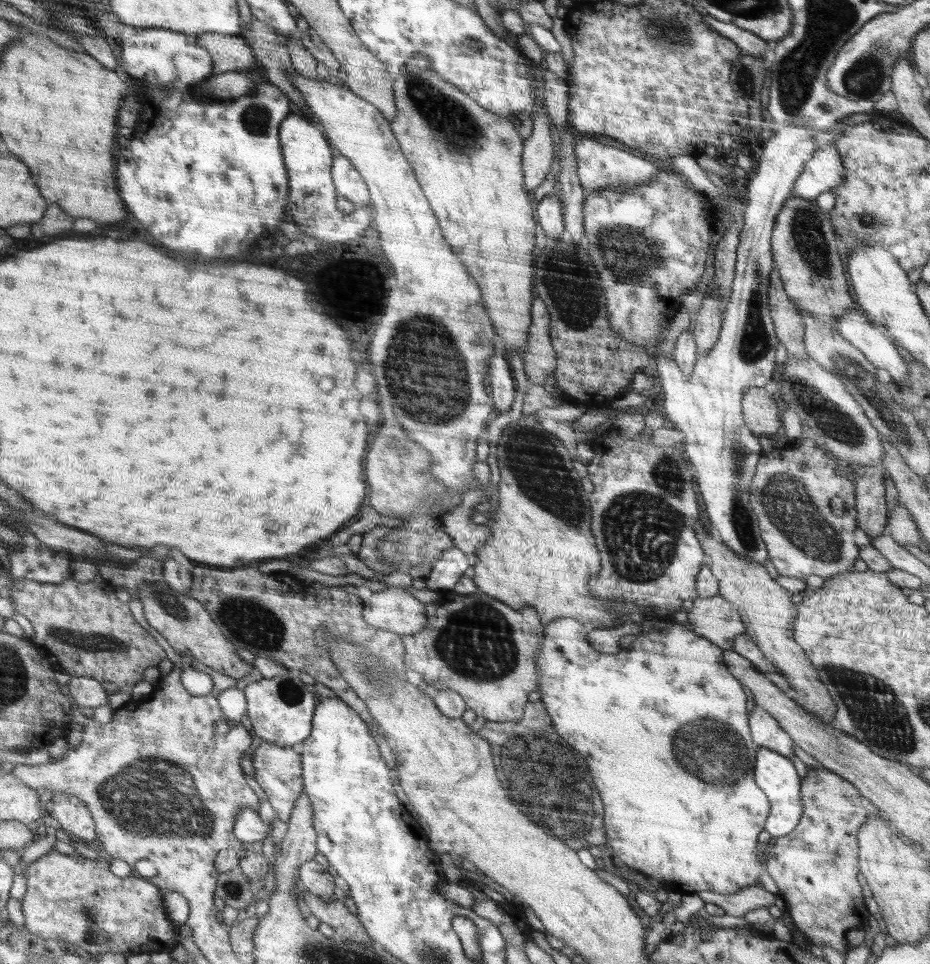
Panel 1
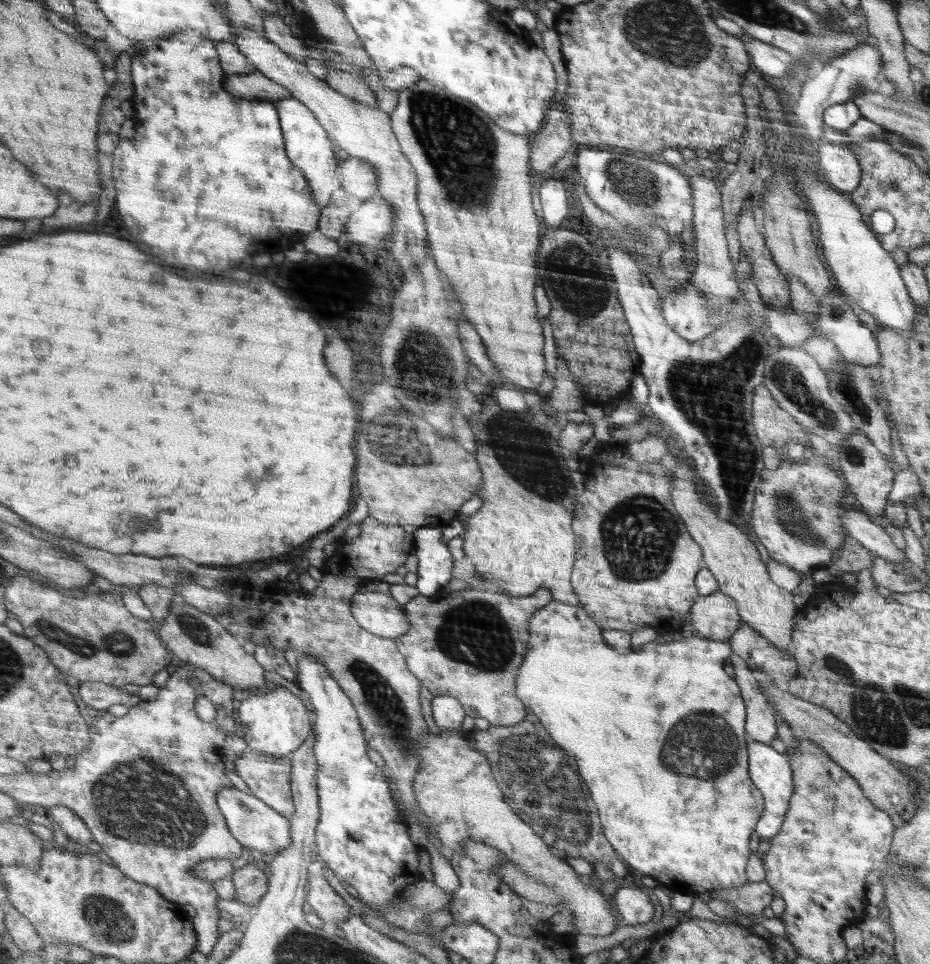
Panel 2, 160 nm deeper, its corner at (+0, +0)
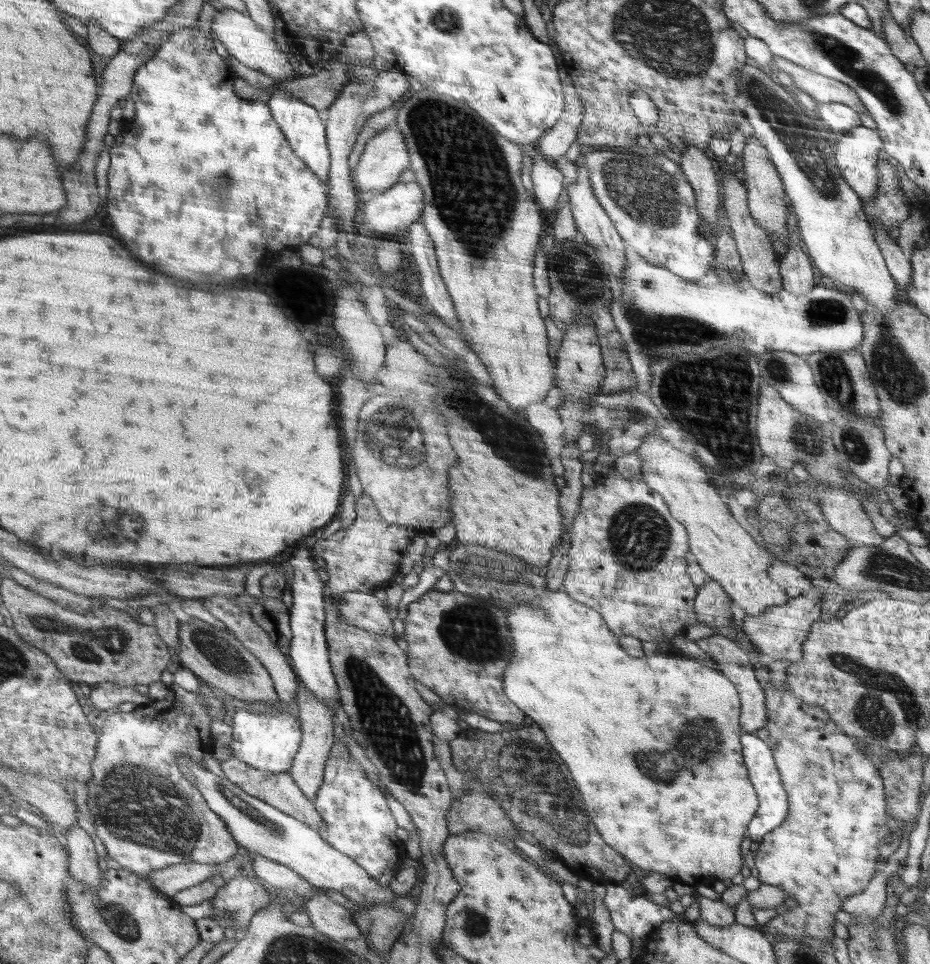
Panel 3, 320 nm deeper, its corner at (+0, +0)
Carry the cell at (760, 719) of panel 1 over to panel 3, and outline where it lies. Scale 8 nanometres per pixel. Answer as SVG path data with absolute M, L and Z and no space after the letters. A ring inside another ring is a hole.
M711 635L695 642L702 652L714 658L718 670L727 676L728 679L738 688L740 699L743 700L743 717L740 723L743 724L744 732L755 734L758 730L766 728L768 724L767 694L764 692L759 680L754 675L754 668L750 664L749 655L737 643L723 635Z

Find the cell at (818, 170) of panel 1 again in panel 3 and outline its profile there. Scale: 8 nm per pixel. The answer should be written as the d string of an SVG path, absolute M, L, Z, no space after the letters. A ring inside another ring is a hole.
M860 125L850 129L845 134L838 135L836 139L836 158L843 170L843 178L860 195L862 201L870 201L879 192L880 178L877 173L877 165L882 155L883 139L874 130Z

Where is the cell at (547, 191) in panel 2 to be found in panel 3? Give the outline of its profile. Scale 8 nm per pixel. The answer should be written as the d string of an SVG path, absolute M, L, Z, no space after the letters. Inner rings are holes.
M538 153L533 158L530 176L534 187L535 198L541 207L553 217L557 202L564 192L564 175L552 162Z

